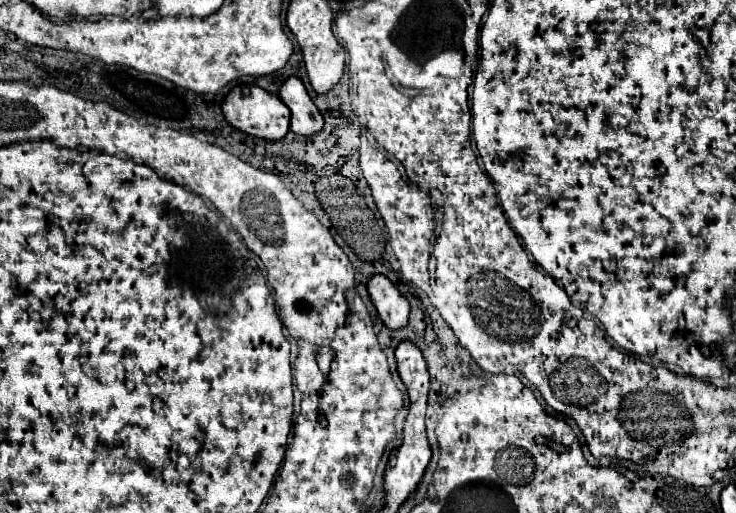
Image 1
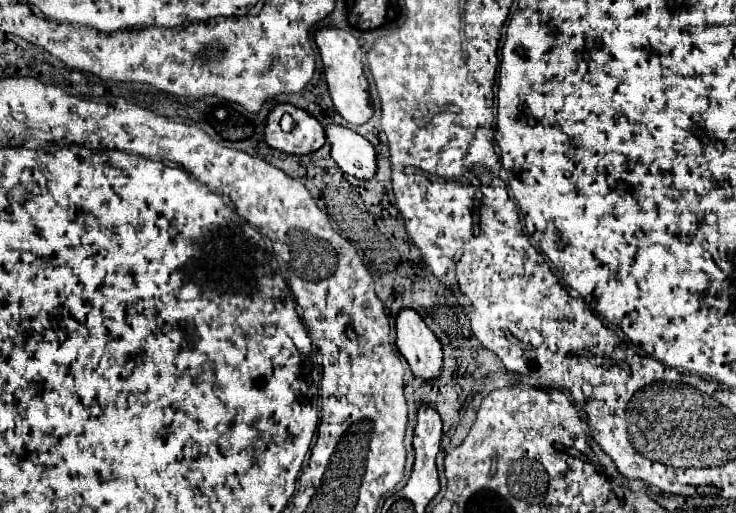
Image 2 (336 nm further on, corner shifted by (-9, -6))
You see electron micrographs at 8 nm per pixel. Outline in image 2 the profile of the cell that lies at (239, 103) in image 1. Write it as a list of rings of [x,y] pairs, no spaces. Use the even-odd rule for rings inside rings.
[[[276,104],[270,110],[264,126],[264,140],[268,146],[288,154],[310,154],[322,148],[326,142],[322,124],[306,110],[300,110],[292,104]],[[286,112],[294,118],[294,126],[290,132],[280,130],[280,118]]]

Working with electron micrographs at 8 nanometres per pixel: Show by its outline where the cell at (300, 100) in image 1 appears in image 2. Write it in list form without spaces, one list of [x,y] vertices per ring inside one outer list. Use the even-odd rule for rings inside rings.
[[[328,124],[324,128],[326,142],[330,144],[330,154],[334,162],[356,178],[372,178],[376,170],[376,150],[360,134],[350,128]]]

